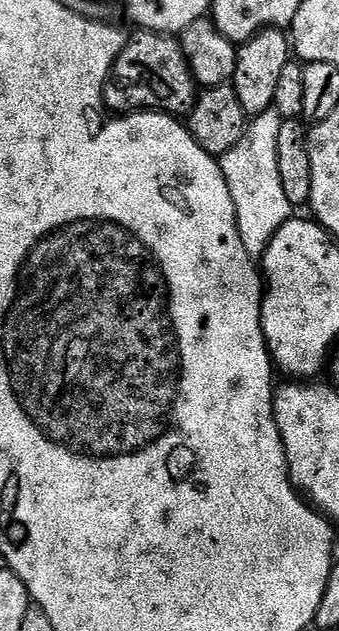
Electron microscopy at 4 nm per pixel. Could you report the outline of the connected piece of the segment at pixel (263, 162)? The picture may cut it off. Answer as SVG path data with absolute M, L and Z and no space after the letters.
M274 107L267 109L265 113L259 113L249 120L242 139L238 139L238 143L234 143L234 147L230 147L230 151L226 151L224 156L219 158L226 187L230 187L230 199L234 199L234 211L238 223L238 235L242 235L242 247L246 247L246 251L253 259L263 258L270 239L274 239L277 231L294 217L294 207L290 199L286 199L286 191L282 191L282 179L278 175L278 131L284 120L285 118L280 117Z

